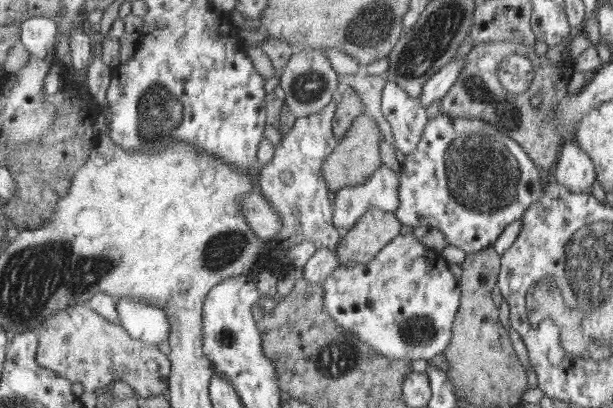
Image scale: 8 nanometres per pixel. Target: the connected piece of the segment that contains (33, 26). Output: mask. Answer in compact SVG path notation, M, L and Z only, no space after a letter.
M34 17L21 24L20 39L23 46L38 58L54 55L58 42L58 18Z

